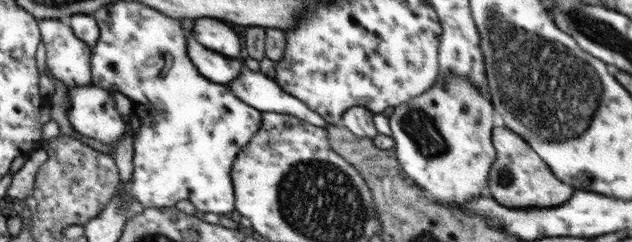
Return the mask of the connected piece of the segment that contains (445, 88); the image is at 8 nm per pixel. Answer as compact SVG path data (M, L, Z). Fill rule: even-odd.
M438 75L436 83L428 91L409 103L400 104L389 118L397 161L408 178L439 204L462 205L476 197L492 197L492 192L488 190L488 179L496 162L496 150L491 139L493 115L492 103L468 77L444 79Z

